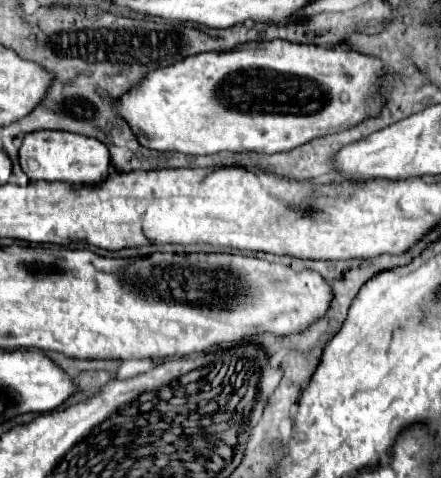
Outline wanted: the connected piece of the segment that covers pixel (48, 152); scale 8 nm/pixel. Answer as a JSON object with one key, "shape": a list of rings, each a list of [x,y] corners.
{"shape":[[[34,131],[22,139],[18,149],[20,167],[32,181],[66,181],[74,187],[96,185],[108,177],[110,155],[104,143],[68,131]]]}

